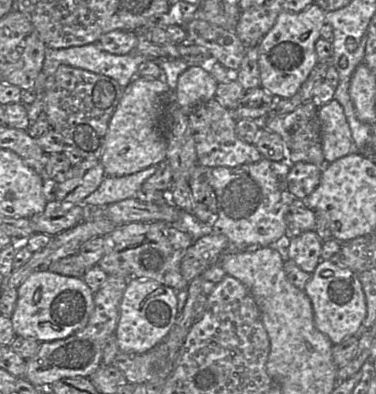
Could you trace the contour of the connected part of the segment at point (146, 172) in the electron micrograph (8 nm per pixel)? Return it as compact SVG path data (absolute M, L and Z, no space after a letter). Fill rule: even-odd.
M150 166L142 171L125 176L106 176L99 187L87 196L81 204L86 208L104 207L125 199L133 199L143 183L157 170Z

